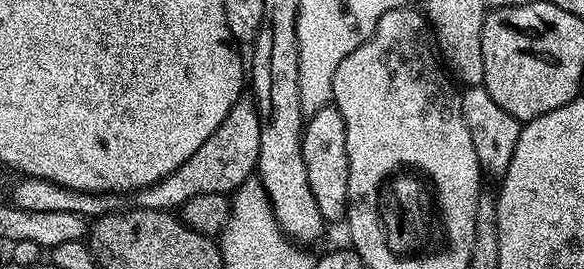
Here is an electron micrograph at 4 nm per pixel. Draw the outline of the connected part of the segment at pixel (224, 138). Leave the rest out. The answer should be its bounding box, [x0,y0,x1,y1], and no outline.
[134,96,262,212]

